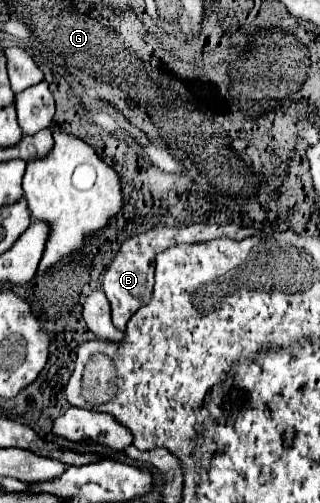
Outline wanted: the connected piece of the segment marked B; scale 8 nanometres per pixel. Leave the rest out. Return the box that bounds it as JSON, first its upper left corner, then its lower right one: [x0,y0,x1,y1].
[103,223,257,331]

